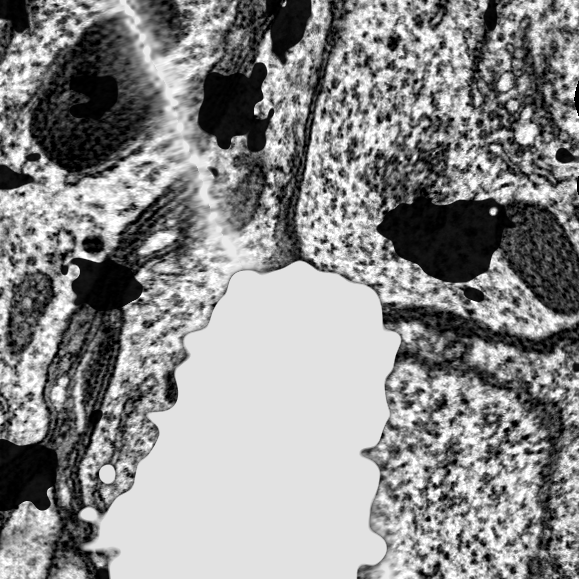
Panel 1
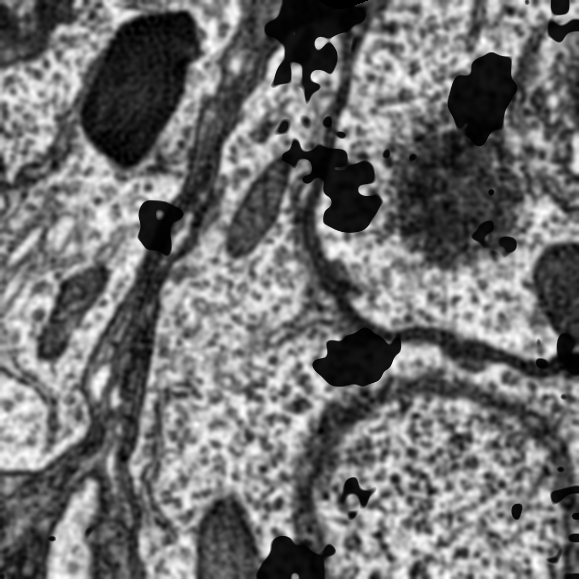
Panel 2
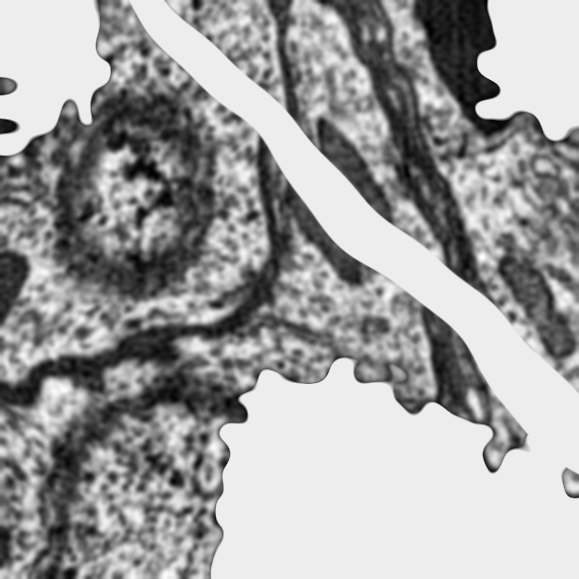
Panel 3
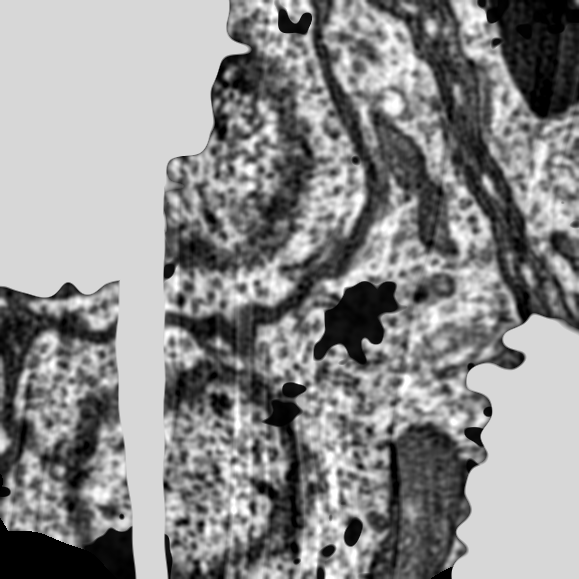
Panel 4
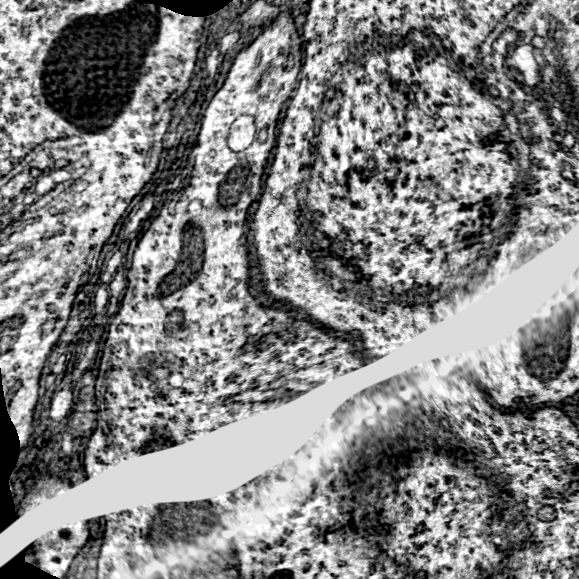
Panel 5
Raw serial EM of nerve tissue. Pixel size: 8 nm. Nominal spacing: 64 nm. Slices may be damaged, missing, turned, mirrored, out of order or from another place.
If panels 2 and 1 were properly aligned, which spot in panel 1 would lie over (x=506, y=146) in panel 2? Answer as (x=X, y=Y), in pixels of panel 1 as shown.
(x=464, y=125)

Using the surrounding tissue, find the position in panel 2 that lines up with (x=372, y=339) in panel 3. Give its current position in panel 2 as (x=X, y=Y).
(x=222, y=329)

